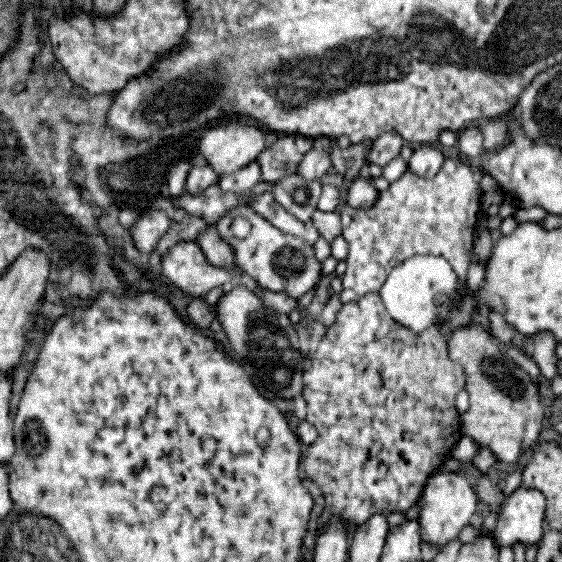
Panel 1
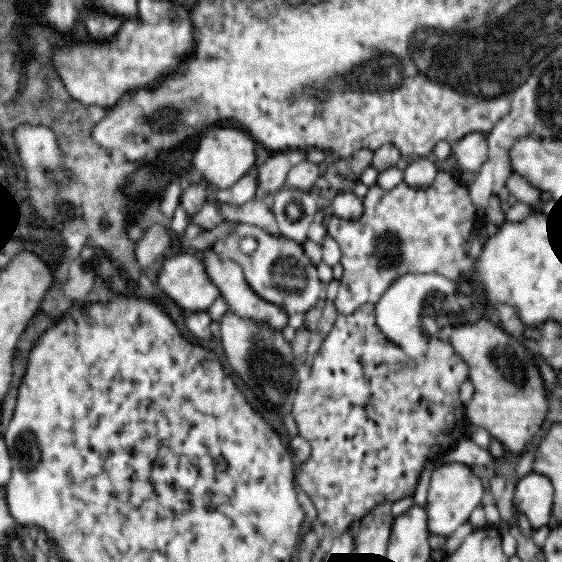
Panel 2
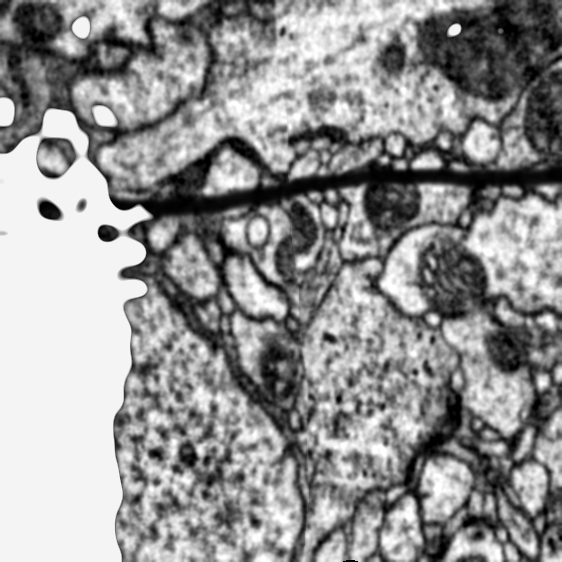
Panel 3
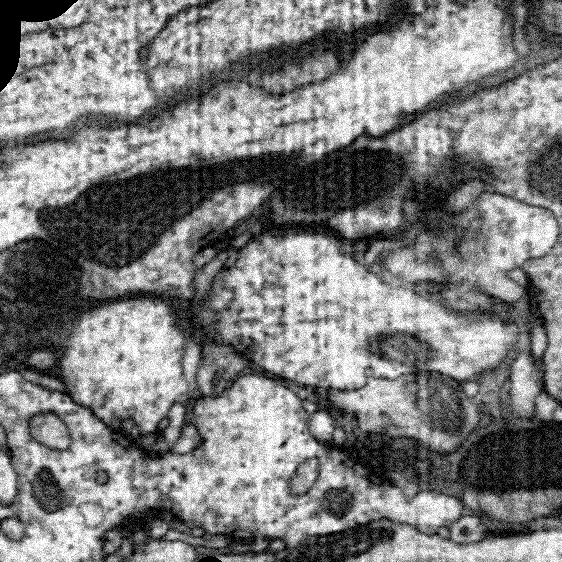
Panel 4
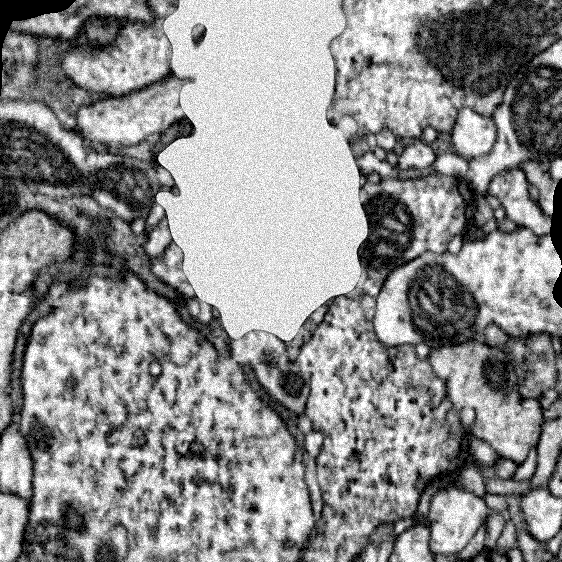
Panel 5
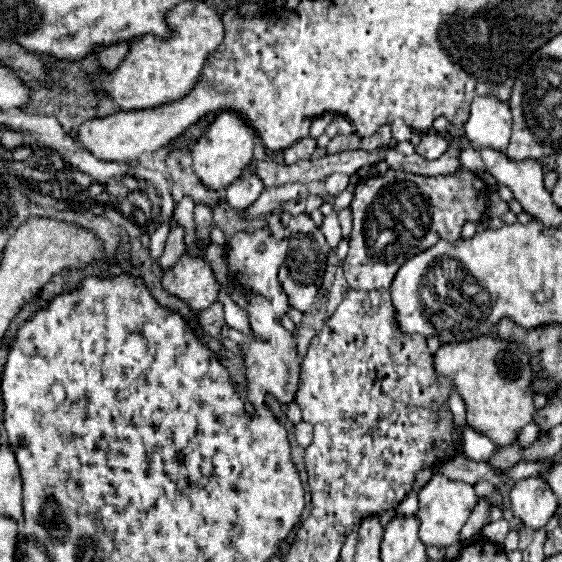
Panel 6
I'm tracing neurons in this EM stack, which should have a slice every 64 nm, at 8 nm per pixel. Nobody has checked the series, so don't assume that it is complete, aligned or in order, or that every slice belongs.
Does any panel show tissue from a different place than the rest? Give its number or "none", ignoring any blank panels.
4

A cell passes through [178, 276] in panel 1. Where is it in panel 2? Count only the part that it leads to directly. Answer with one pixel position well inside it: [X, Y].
[183, 277]

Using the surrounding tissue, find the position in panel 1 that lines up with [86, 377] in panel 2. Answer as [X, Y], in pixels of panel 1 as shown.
[91, 364]

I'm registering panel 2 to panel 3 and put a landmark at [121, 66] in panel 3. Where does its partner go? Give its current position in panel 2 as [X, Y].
[114, 46]

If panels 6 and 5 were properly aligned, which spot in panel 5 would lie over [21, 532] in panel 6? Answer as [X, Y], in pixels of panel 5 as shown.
[34, 523]

